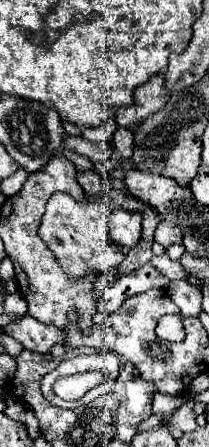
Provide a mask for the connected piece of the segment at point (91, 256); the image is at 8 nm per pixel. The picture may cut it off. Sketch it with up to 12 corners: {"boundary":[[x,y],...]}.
{"boundary":[[53,193],[39,227],[69,277],[111,271],[123,253],[95,221],[111,205]]}

